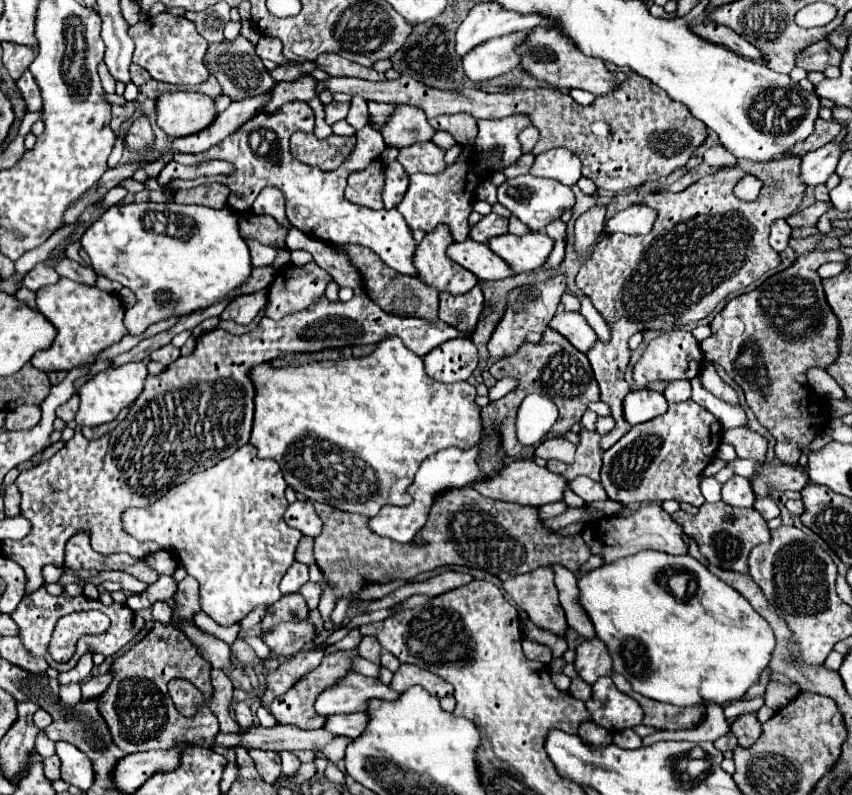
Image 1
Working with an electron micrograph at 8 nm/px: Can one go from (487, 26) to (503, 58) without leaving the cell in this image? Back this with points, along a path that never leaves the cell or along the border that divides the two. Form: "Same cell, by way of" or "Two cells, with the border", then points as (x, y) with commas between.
Two cells, with the border (461, 59), (464, 59), (466, 54), (469, 54), (476, 46), (491, 39), (507, 36), (514, 32), (529, 31)

